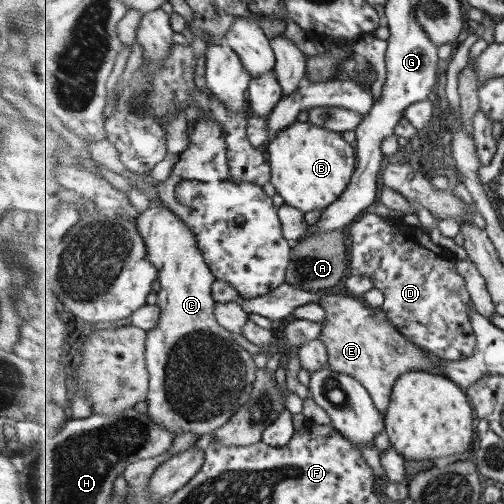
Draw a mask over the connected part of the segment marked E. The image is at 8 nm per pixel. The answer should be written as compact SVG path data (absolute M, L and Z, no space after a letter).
M341 291L322 298L318 303L325 309L327 318L325 322L321 322L323 328L319 339L323 339L328 347L327 366L331 370L349 373L361 381L383 414L386 414L390 407L395 383L401 375L409 371L441 374L441 370L437 370L432 364L429 354L410 342L381 308L369 307L361 298Z

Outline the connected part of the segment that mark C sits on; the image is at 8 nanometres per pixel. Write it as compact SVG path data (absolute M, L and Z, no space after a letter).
M162 201L152 202L135 222L146 240L148 260L160 268L161 283L156 304L161 307L162 318L157 327L148 331L146 340L146 365L150 372L147 415L159 425L167 427L173 433L173 438L187 431L199 436L214 433L249 400L257 379L255 360L237 344L237 340L233 340L231 331L218 323L215 316L217 302L212 295L215 276L207 265L206 254L199 248L198 234L192 230L192 226Z

